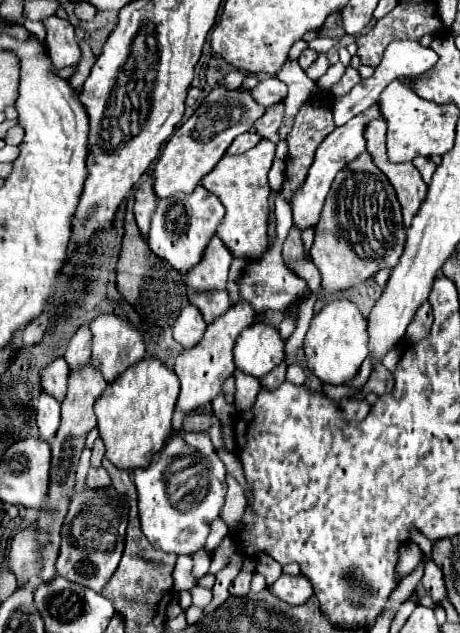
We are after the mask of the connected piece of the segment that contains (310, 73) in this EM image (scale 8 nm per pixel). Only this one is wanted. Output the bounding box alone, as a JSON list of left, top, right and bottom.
[305,53,329,81]

